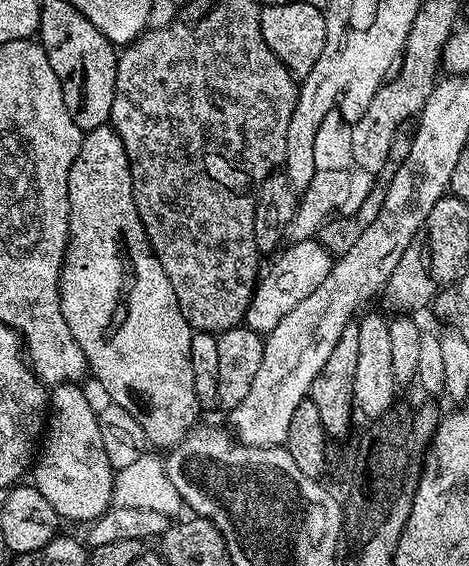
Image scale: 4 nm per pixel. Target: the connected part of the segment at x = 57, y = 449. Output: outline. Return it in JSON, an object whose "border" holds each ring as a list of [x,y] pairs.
{"border":[[[69,382],[57,384],[51,389],[50,403],[46,408],[46,427],[42,433],[42,447],[34,460],[34,487],[40,491],[42,498],[46,498],[46,502],[50,502],[50,506],[54,506],[56,515],[65,521],[93,522],[112,504],[114,469],[110,466],[110,458],[106,458],[106,450],[102,446],[97,409],[92,409],[87,394],[80,387],[79,383]]]}

